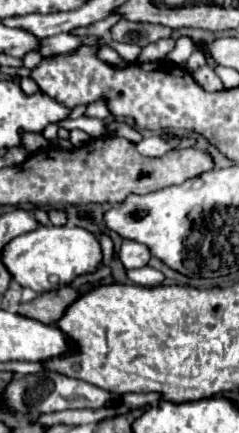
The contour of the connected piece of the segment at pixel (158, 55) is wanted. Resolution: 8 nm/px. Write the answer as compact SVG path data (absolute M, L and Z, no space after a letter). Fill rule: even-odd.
M162 39L142 48L138 62L160 62L166 58L166 54L176 46L176 41Z

